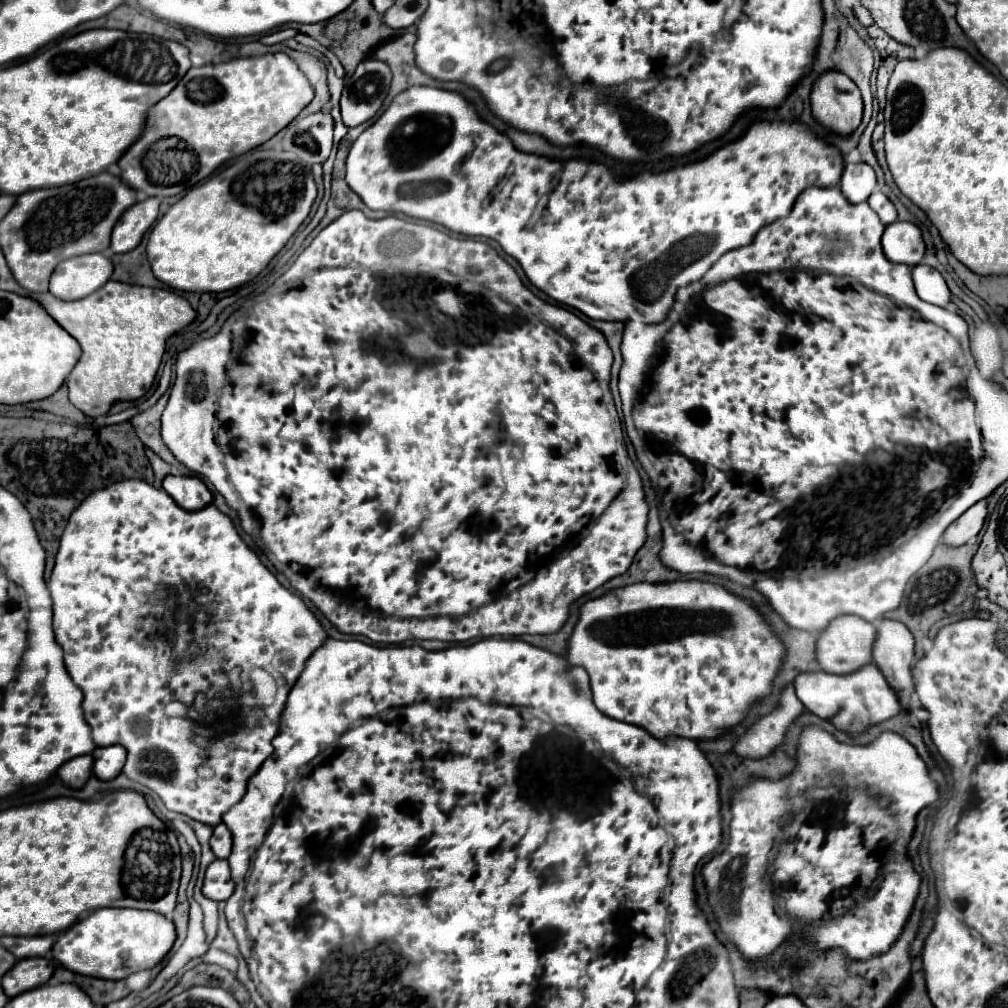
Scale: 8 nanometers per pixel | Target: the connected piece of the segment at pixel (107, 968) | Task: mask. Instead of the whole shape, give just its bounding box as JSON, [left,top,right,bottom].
[53,908,175,980]

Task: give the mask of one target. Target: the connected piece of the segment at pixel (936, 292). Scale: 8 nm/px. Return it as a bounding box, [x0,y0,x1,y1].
[913,264,951,306]

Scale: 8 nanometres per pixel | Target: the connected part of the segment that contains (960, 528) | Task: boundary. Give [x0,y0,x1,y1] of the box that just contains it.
[941,498,987,546]

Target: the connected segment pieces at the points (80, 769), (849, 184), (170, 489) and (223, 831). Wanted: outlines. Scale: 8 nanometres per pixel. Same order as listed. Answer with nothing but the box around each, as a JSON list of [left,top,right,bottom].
[[59,754,93,788],[839,162,875,204],[163,476,213,510],[211,822,231,858]]

